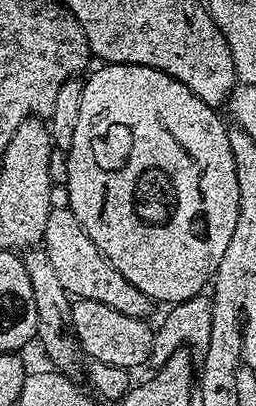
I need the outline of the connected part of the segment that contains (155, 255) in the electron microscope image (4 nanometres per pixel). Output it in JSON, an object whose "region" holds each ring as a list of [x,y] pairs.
{"region":[[[103,64],[90,78],[85,78],[80,99],[80,119],[76,119],[76,135],[72,135],[72,143],[66,158],[64,191],[70,196],[69,209],[80,219],[83,231],[96,243],[96,247],[110,260],[112,267],[132,283],[132,287],[140,287],[151,302],[170,301],[177,303],[189,297],[197,297],[202,289],[211,284],[214,272],[220,267],[220,259],[224,259],[224,250],[232,240],[232,231],[236,231],[236,215],[238,214],[238,188],[236,187],[236,163],[230,146],[228,125],[218,118],[218,109],[210,101],[192,95],[184,83],[172,79],[164,71],[144,67],[143,65],[111,65]]]}

